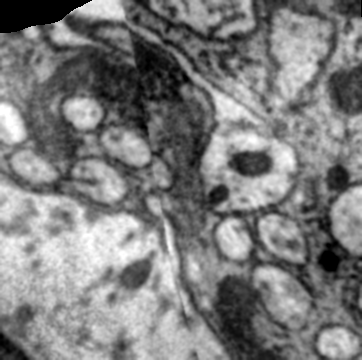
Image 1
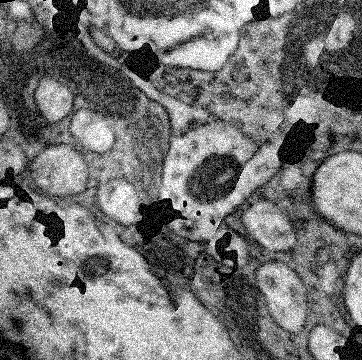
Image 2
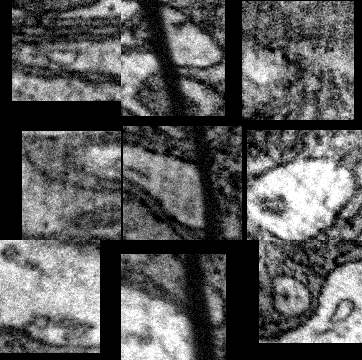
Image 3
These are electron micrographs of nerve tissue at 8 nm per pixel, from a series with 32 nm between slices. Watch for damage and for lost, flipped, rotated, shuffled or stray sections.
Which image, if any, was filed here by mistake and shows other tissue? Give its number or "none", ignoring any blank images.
3

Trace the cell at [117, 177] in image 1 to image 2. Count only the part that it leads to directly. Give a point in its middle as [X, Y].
[59, 171]

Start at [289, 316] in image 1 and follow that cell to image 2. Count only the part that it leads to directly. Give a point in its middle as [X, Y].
[284, 293]

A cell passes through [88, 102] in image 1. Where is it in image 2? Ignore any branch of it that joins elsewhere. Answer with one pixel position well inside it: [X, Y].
[55, 102]

